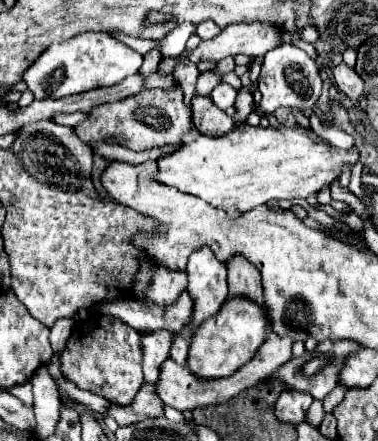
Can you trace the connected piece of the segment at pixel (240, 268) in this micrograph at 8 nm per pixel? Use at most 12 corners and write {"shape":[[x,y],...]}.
{"shape":[[241,254],[227,260],[229,294],[263,300],[261,274]]}

